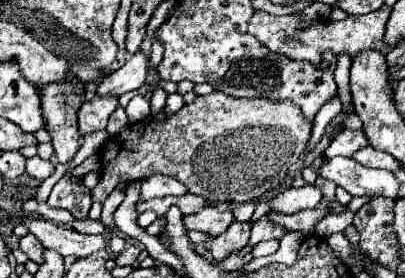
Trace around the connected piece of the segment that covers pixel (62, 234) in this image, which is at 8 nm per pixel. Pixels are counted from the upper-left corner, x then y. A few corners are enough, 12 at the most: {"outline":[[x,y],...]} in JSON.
{"outline":[[25,217],[29,233],[63,257],[87,257],[109,247],[47,219]]}

